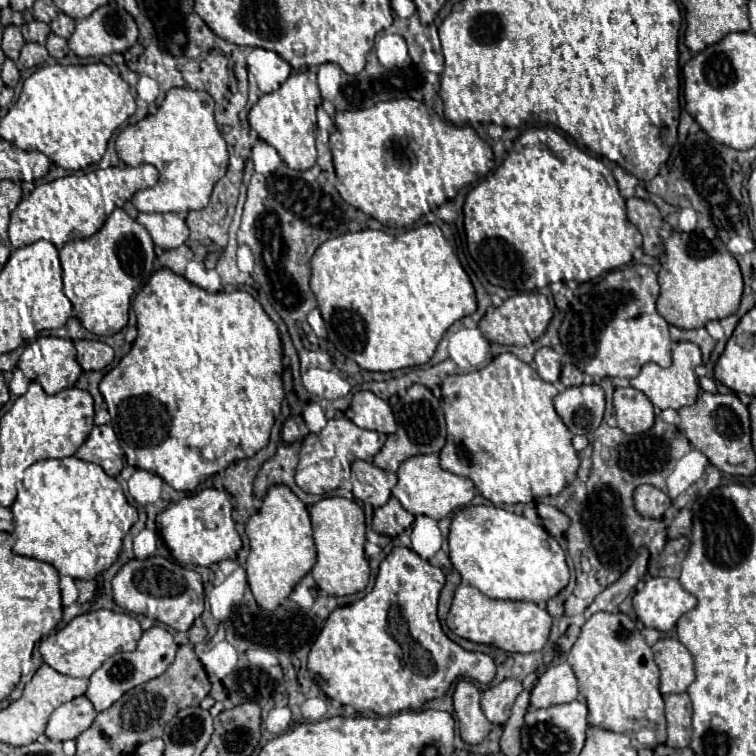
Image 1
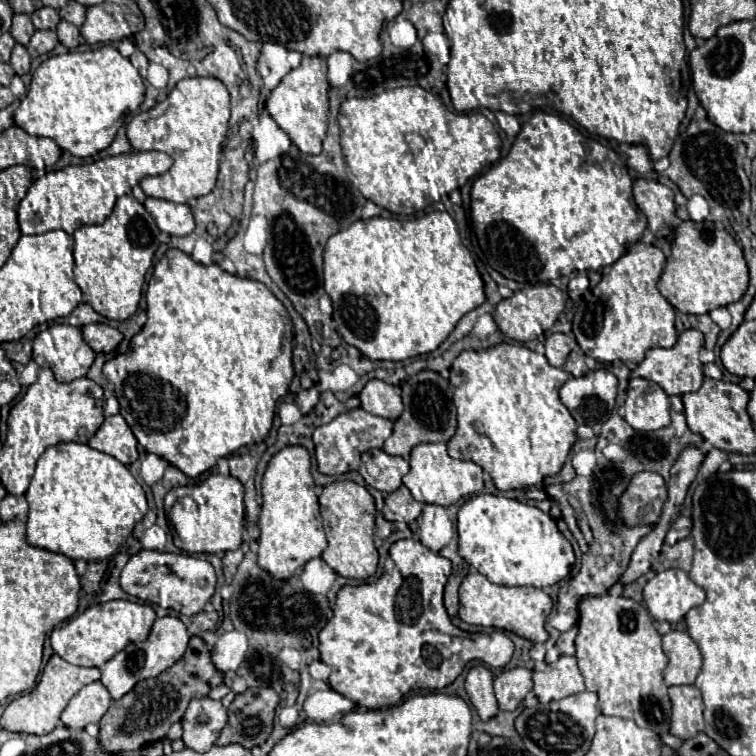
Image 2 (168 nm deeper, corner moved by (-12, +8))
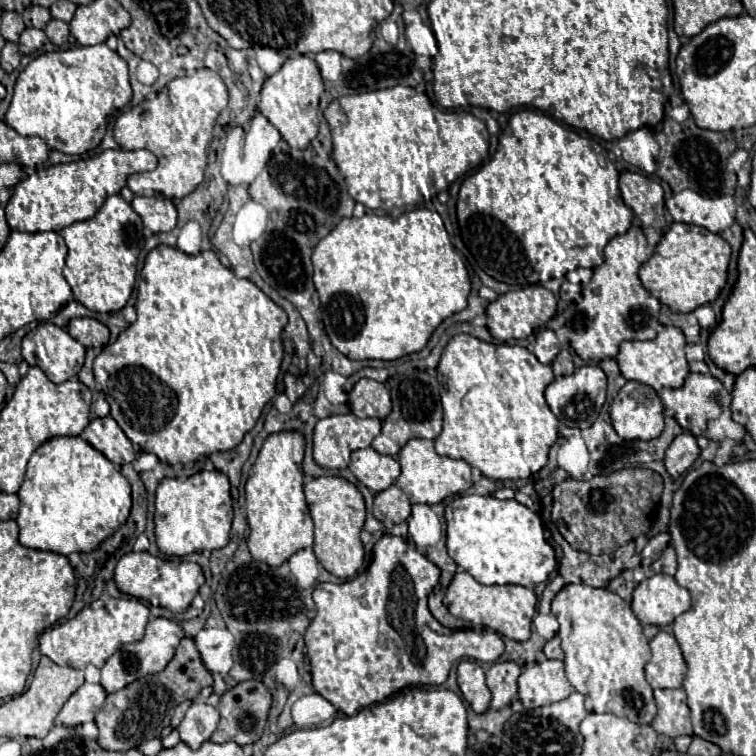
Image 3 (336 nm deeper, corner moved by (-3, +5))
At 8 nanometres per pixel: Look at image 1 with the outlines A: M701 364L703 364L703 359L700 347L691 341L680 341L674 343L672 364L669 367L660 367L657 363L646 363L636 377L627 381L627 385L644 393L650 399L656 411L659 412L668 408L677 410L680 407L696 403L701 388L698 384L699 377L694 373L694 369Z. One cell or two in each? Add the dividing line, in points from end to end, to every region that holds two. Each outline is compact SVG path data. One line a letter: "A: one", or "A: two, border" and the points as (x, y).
A: one

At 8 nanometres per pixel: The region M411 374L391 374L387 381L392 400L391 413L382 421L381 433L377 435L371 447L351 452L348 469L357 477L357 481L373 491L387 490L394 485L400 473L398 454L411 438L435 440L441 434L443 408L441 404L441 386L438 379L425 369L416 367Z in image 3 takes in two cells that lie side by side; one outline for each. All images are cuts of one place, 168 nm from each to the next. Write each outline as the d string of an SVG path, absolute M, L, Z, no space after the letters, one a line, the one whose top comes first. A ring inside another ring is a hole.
M416 367L411 374L391 374L387 381L392 400L391 413L382 421L381 433L377 435L371 447L379 452L398 459L398 454L411 438L435 440L441 434L443 425L443 408L441 404L441 386L438 379L425 369Z
M372 447L351 452L348 469L357 477L357 481L373 491L387 490L394 485L400 473L398 459L379 454Z

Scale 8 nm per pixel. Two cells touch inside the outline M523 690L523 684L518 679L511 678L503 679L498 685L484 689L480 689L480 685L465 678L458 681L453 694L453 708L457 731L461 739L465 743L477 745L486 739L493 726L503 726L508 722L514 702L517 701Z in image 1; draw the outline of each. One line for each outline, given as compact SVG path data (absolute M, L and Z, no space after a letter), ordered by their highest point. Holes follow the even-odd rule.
M462 678L454 689L453 703L457 731L461 739L472 745L484 741L493 726L488 722L481 708L480 685Z
M511 678L503 679L494 687L481 689L481 708L492 726L503 726L508 722L514 702L523 690L523 684Z

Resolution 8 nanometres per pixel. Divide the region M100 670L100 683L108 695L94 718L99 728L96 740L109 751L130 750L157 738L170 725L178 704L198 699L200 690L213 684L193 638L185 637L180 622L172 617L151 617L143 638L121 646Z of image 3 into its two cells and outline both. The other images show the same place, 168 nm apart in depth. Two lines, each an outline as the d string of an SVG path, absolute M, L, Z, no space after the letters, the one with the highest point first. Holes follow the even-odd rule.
M151 617L143 638L137 642L121 646L100 668L101 686L108 694L112 694L125 688L125 686L131 685L131 682L135 682L139 678L157 674L160 670L164 670L167 663L173 659L176 648L184 637L185 632L180 622L174 621L172 617Z
M184 637L176 648L173 659L164 670L139 678L131 685L108 694L94 721L99 728L98 744L105 750L124 751L137 748L141 743L157 738L163 728L169 726L175 707L184 700L198 699L200 690L211 687L213 677L205 668L193 638Z

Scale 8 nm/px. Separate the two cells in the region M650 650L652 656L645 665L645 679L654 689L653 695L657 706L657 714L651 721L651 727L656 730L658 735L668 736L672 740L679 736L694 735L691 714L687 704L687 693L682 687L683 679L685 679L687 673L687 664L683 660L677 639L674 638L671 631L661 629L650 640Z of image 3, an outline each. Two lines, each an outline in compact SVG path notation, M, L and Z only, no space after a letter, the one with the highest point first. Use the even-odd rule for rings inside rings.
M661 629L650 640L652 656L645 665L645 679L652 689L675 689L682 687L687 664L677 639L671 631Z
M683 687L675 689L654 689L657 714L651 727L658 733L674 739L684 735L694 735L691 714L687 704L687 693Z

